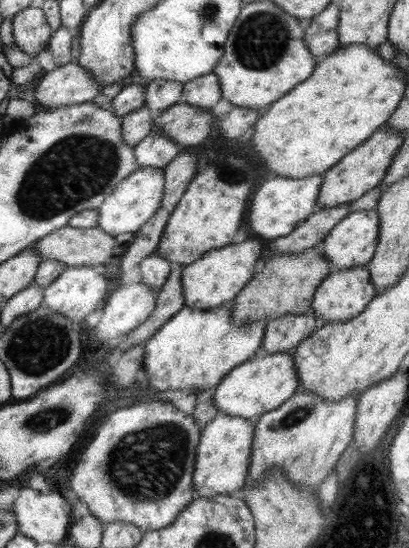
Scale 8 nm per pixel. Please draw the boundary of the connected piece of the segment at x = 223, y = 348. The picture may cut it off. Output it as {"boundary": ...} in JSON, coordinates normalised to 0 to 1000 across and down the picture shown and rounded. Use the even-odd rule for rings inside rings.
{"boundary":[[[548,555],[489,566],[452,557],[352,626],[350,672],[386,715],[467,706],[499,719],[636,637],[648,593],[650,586],[572,593],[565,568]]]}

